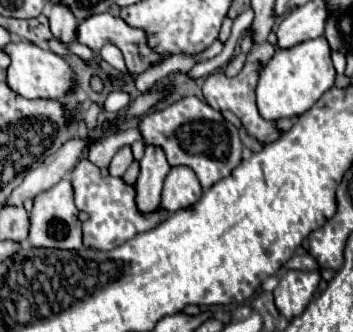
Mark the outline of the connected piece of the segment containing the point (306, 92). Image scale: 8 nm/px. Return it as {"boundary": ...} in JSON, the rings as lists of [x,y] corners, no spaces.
{"boundary":[[[321,35],[317,39],[301,41],[291,49],[275,49],[275,55],[269,59],[261,71],[257,85],[257,107],[265,119],[281,119],[303,115],[311,105],[315,105],[321,95],[333,87],[335,67],[331,63],[331,47]]]}

